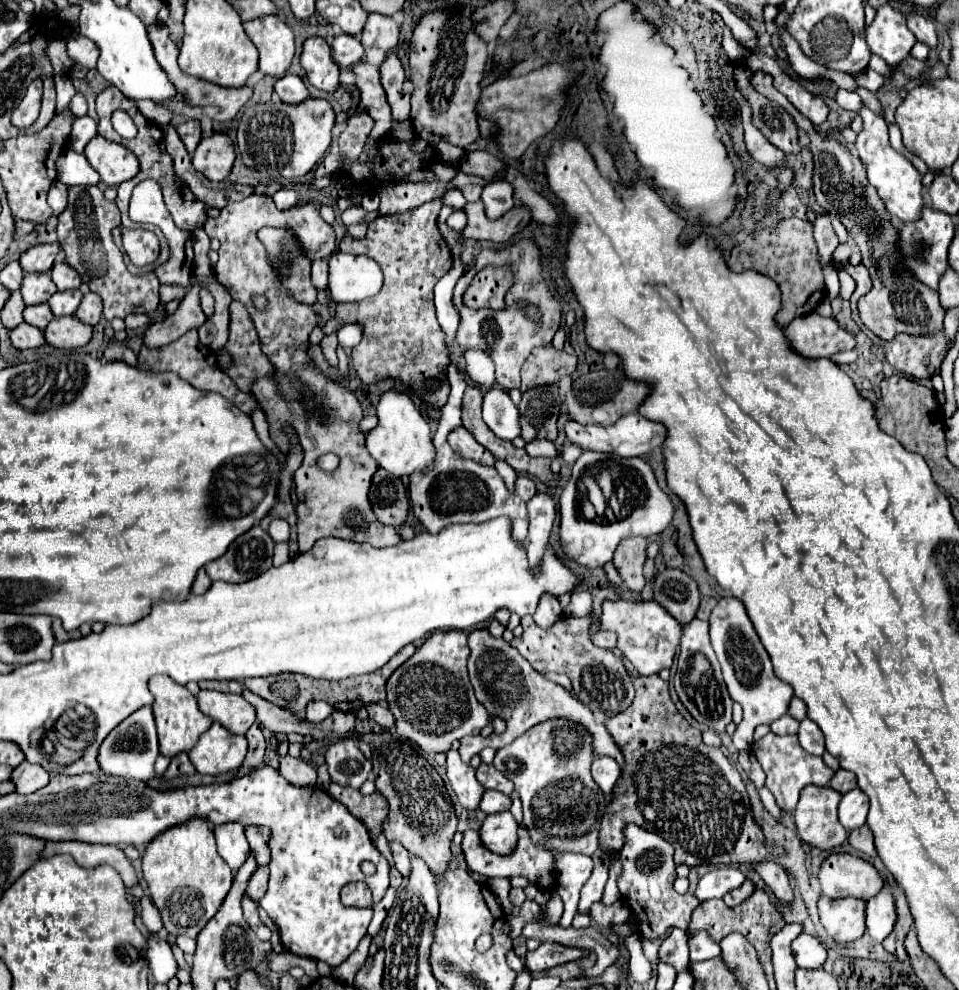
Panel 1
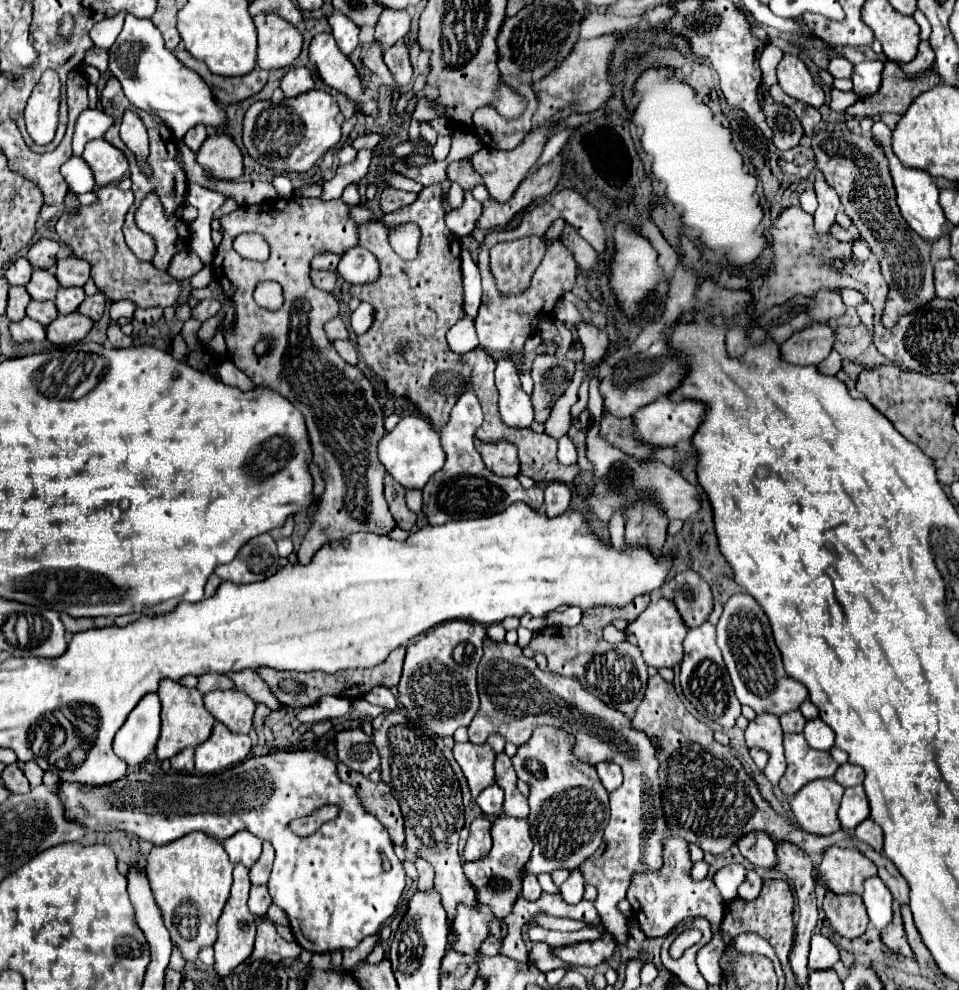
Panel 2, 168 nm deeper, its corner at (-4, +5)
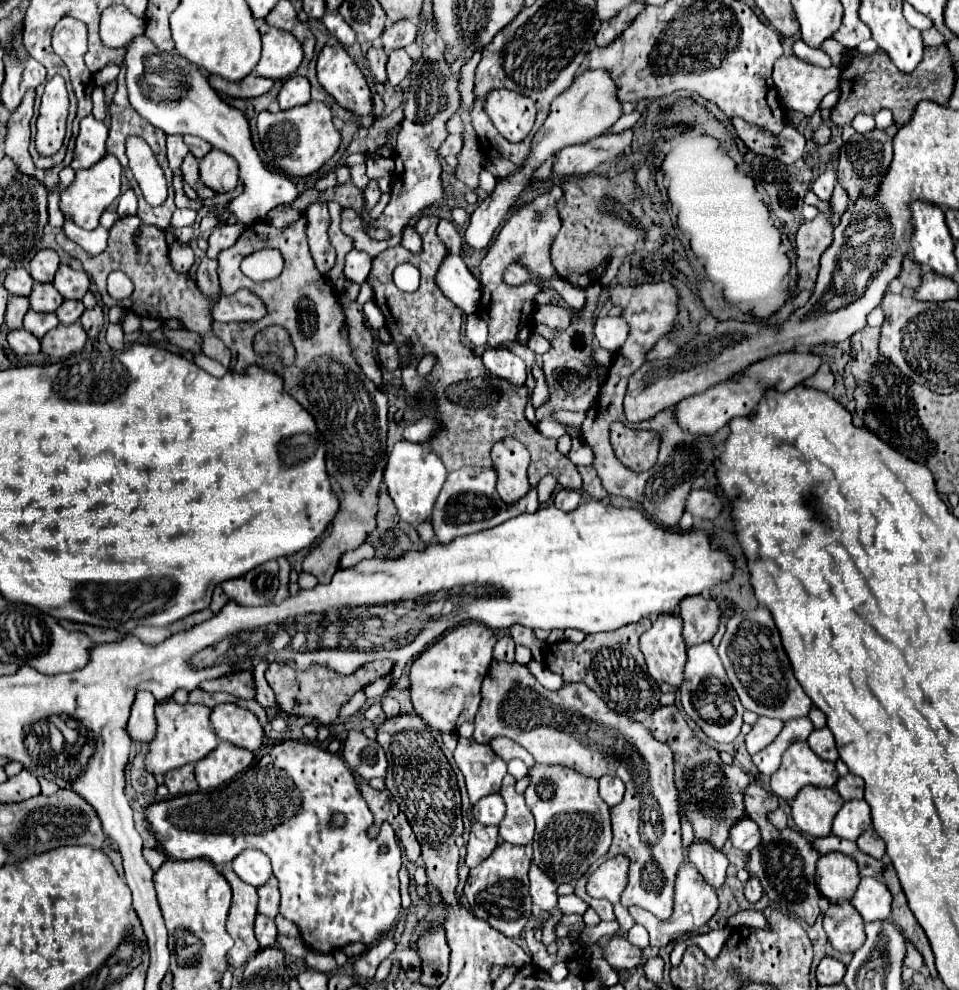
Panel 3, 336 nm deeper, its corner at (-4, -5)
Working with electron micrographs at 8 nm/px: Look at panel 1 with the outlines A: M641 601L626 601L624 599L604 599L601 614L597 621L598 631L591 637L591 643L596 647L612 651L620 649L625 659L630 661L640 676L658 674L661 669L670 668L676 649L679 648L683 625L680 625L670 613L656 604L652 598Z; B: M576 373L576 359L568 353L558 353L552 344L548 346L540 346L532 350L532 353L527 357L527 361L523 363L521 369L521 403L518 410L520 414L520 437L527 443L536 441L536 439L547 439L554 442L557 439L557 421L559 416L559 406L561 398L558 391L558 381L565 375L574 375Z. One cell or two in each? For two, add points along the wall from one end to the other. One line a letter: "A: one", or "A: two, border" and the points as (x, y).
A: two, border (598, 629), (611, 630), (616, 636), (617, 646)
B: two, border (556, 385), (533, 386), (521, 392)

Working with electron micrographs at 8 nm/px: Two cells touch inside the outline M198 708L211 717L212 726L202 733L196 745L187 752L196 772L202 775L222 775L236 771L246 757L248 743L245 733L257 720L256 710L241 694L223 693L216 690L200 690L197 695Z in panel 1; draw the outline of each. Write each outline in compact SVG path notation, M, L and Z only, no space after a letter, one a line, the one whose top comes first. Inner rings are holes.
M200 690L198 708L237 735L245 735L257 720L256 710L241 694L223 693L216 690Z
M213 721L212 726L202 733L187 755L196 772L214 776L239 770L247 750L245 735L231 733L220 723Z

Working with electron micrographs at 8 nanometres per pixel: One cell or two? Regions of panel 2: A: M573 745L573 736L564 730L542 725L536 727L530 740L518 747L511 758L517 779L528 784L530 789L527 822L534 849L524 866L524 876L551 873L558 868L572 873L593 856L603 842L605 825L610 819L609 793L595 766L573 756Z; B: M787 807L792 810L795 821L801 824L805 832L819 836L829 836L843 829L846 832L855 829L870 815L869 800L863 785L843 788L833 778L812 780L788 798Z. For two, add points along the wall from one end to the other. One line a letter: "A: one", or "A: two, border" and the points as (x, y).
A: one
B: two, border (845, 789), (837, 810), (837, 818), (841, 828)

